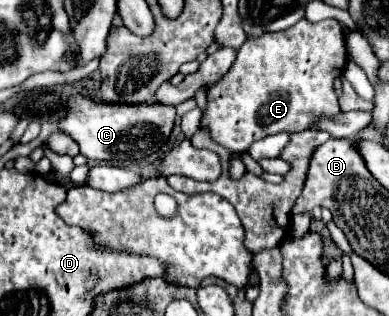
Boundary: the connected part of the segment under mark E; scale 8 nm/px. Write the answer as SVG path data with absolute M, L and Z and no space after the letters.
M301 20L291 30L267 32L259 38L249 38L239 48L237 60L233 62L231 70L207 90L207 108L203 112L199 130L209 130L211 140L233 154L247 152L253 142L263 140L271 134L305 130L311 126L313 116L317 114L339 114L341 108L335 94L335 80L343 76L345 66L345 38L343 28L337 20L323 20L317 24Z

